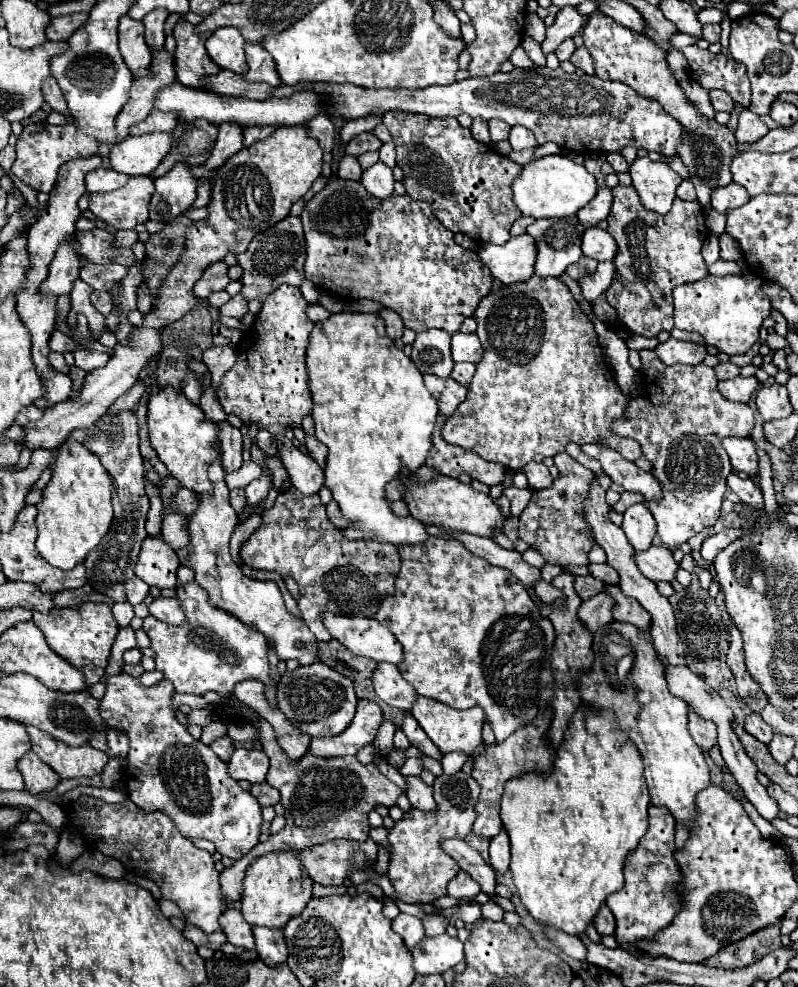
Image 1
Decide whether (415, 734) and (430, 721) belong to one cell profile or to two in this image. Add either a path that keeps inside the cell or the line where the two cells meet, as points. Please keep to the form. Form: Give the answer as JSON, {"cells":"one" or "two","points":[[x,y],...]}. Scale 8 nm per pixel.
{"cells":"two","points":[[410,713],[415,718],[416,723],[419,723],[420,727],[423,728],[424,735],[427,735],[428,739],[431,739],[432,743],[444,755]]}

